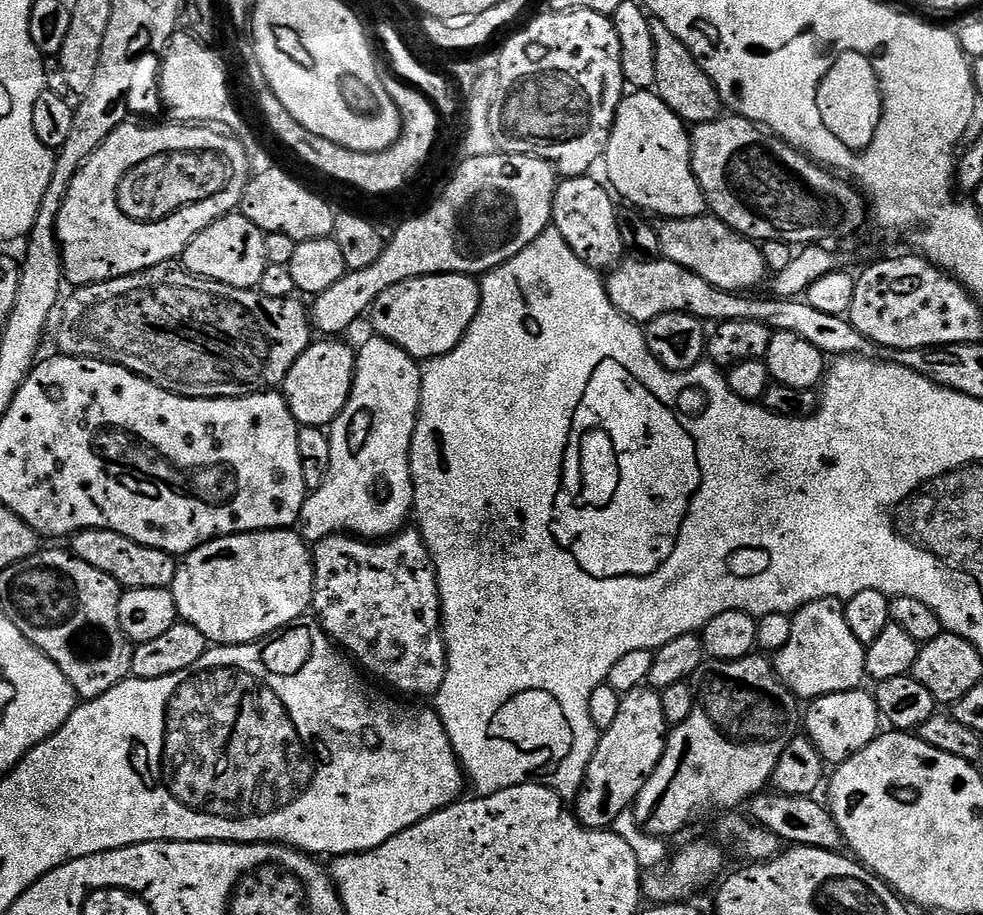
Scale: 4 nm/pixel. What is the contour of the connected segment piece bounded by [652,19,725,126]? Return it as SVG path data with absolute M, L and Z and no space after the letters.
M652 20L652 33L656 43L656 82L654 91L656 95L678 114L685 125L708 124L711 120L721 119L725 111L724 99L718 94L714 82L702 70L692 52L685 46L661 20Z

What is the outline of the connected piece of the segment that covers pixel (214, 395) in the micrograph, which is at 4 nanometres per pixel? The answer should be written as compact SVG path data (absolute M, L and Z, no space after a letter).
M175 263L159 264L147 268L145 272L135 272L129 276L119 276L113 280L103 280L100 284L85 284L77 287L72 297L63 301L58 312L60 325L56 328L56 344L61 353L66 356L89 356L91 360L108 360L112 364L121 364L126 370L146 378L157 384L162 390L173 392L179 396L189 396L195 400L219 400L233 396L253 396L259 392L276 390L281 387L290 374L290 366L302 358L302 354L314 342L314 325L309 309L303 304L303 299L266 298L258 290L251 288L235 288L217 280L207 280L201 276L193 276L183 266Z

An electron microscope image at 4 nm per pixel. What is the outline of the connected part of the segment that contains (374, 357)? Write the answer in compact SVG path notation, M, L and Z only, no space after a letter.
M375 334L369 335L369 337L369 340L364 345L359 345L358 348L356 377L352 383L352 393L348 399L348 405L344 408L338 419L330 425L330 474L326 474L326 482L322 482L322 486L316 492L309 495L300 515L300 524L303 531L306 533L307 539L312 542L321 540L323 536L331 536L333 534L351 534L357 538L367 538L376 542L381 538L396 535L397 532L407 525L404 523L407 522L408 516L410 520L414 512L416 491L412 485L410 450L412 449L412 439L414 438L414 430L416 429L416 418L420 414L420 364L413 356L406 354L406 350L402 350L394 342L390 342L386 338Z

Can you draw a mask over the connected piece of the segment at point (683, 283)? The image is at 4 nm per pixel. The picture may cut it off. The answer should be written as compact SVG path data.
M628 258L619 266L611 269L606 276L608 297L612 305L623 316L635 320L643 326L649 320L658 318L664 312L689 312L705 322L723 322L726 320L757 320L773 332L789 332L798 334L798 338L806 338L810 346L818 346L825 357L839 358L841 356L867 357L874 345L858 330L854 330L851 320L822 314L822 310L814 310L807 299L793 298L782 300L778 296L767 295L758 300L747 300L747 295L739 292L723 292L718 286L710 286L706 278L678 266L674 262L657 258L641 260Z

